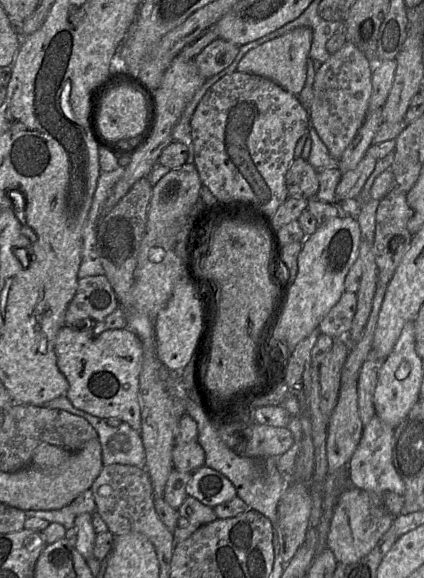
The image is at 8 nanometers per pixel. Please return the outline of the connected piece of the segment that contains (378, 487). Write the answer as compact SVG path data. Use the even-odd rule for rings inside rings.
M378 416L363 428L360 443L349 461L349 483L351 486L377 494L392 491L404 495L405 485L396 471L392 458L393 435L395 428L386 424Z

